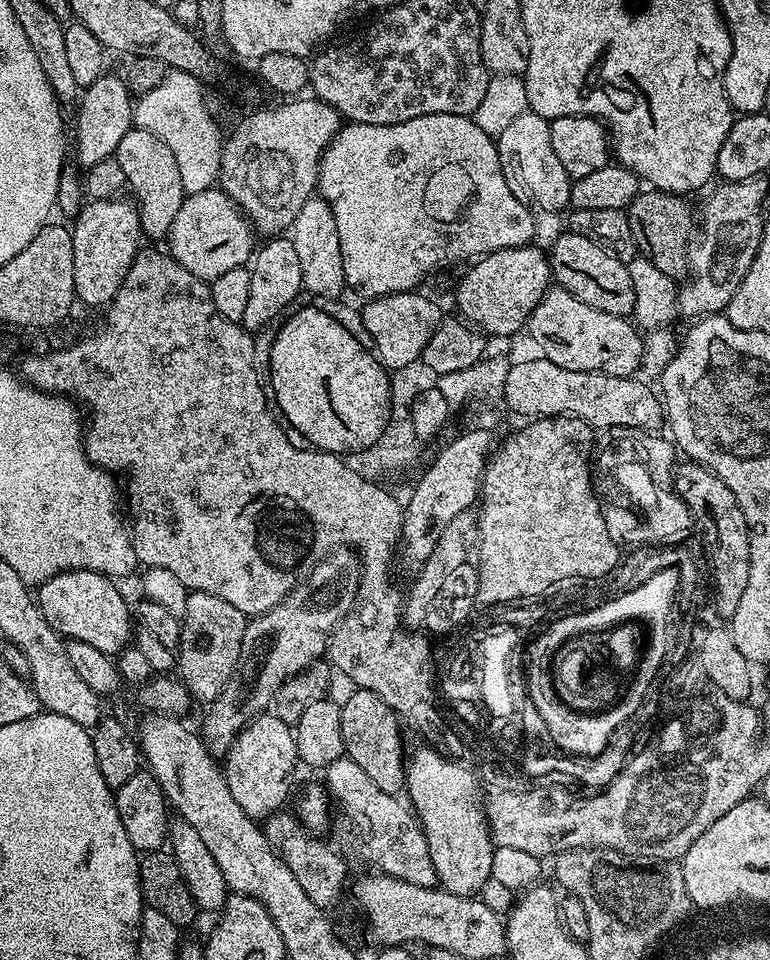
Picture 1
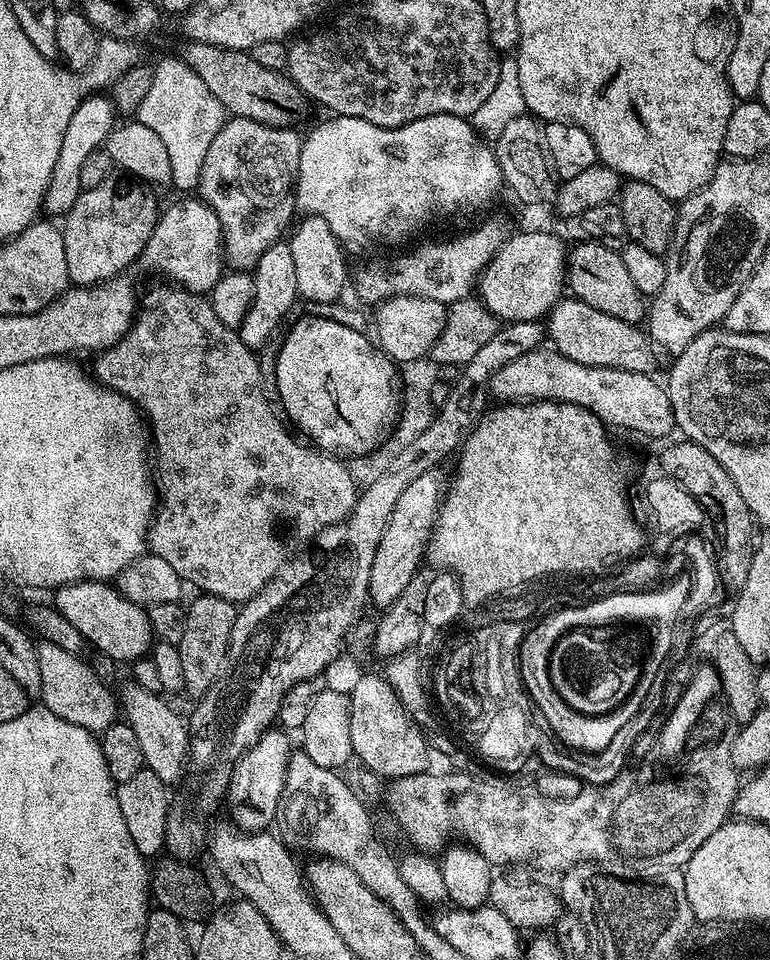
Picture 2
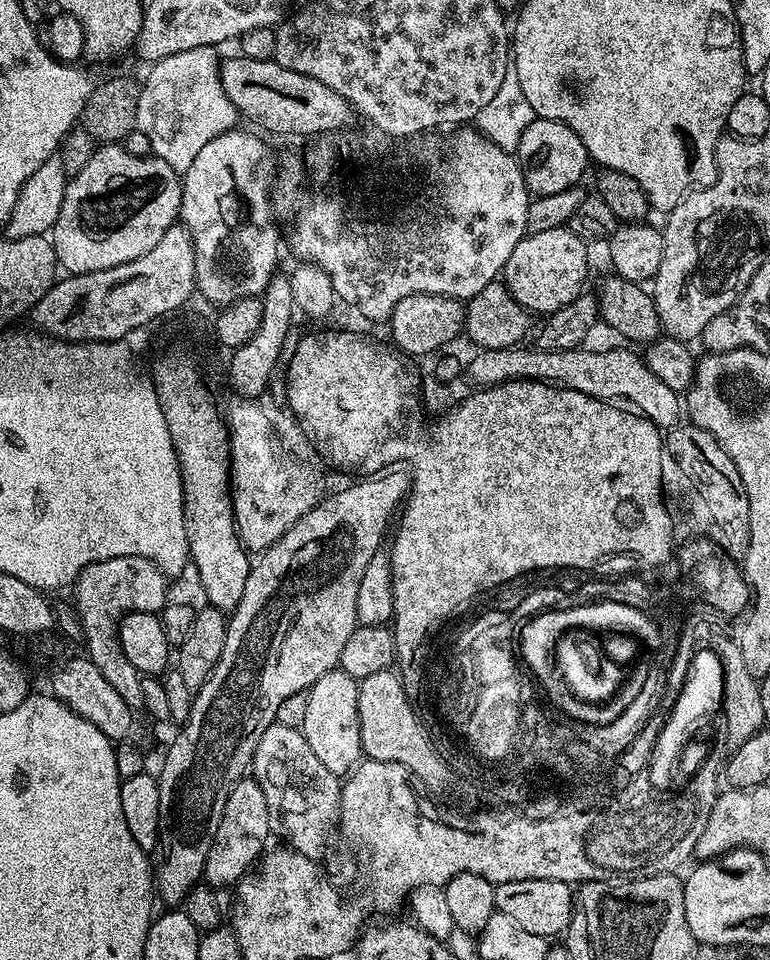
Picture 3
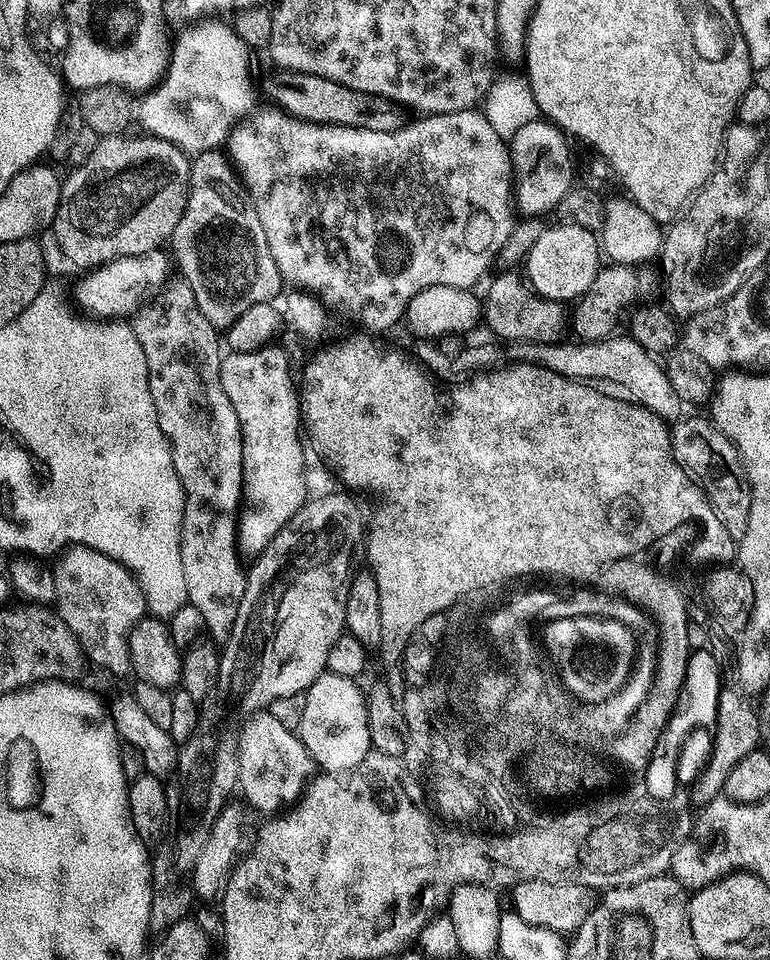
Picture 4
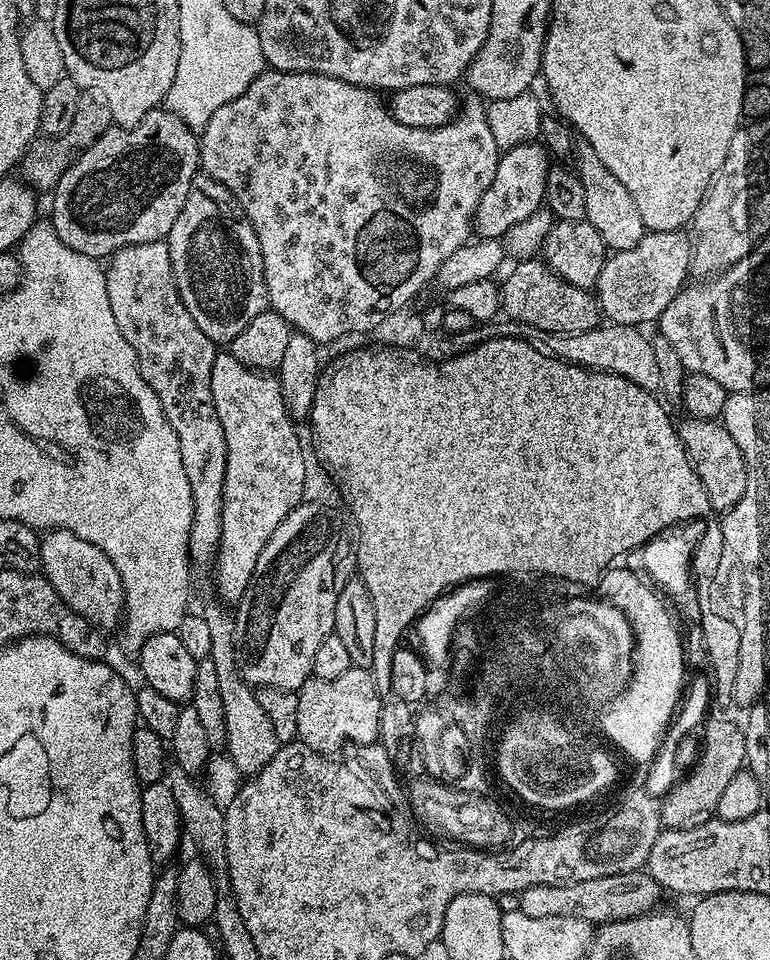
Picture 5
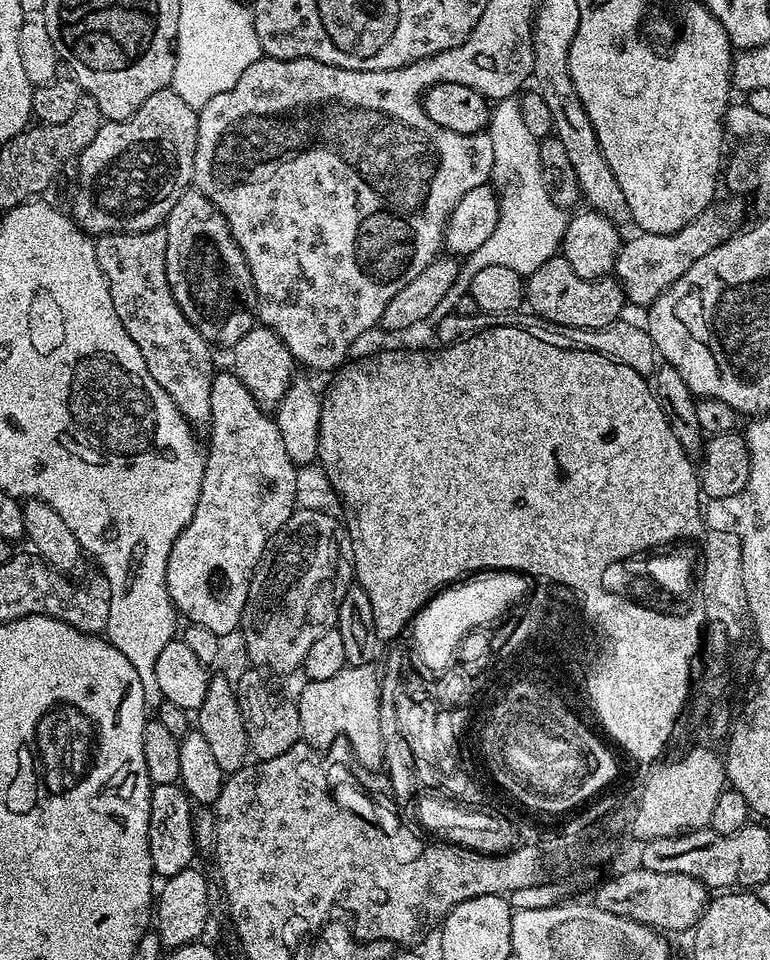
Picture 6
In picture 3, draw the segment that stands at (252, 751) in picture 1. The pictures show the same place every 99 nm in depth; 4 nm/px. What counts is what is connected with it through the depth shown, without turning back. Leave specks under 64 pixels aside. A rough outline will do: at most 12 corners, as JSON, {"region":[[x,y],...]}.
{"region":[[262,786],[230,790],[204,863],[209,885],[235,885],[267,849]]}

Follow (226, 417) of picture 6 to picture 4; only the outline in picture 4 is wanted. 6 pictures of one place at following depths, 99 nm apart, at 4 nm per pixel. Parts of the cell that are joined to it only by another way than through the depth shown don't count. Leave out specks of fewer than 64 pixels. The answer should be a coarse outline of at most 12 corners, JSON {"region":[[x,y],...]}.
{"region":[[276,347],[229,351],[236,543],[260,556],[308,500],[300,397]]}

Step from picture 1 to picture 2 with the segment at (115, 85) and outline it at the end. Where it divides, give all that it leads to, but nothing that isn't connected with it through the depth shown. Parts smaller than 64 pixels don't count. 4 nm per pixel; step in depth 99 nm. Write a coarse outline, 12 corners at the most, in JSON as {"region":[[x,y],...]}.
{"region":[[104,94],[74,110],[42,208],[63,218],[78,202],[82,165],[111,134]]}

